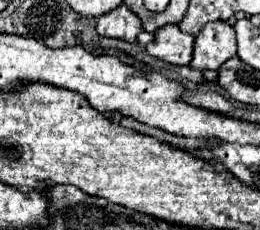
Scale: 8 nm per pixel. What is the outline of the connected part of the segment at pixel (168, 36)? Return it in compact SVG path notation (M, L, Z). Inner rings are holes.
M168 24L156 30L154 40L146 46L146 50L154 58L182 66L190 62L192 46L194 46L194 36L182 32L176 24Z

